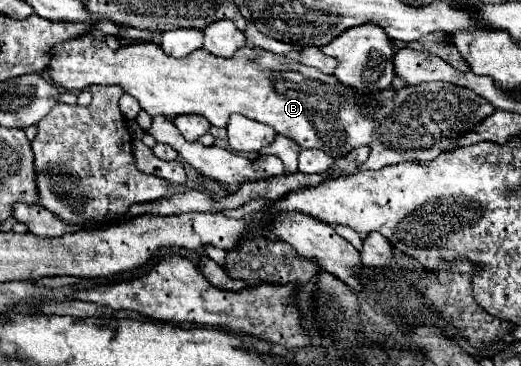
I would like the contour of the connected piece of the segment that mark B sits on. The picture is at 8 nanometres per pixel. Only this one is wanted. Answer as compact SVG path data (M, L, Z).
M100 30L60 44L54 50L48 68L50 78L68 90L84 90L92 84L118 84L126 94L134 96L142 110L146 110L150 116L162 114L172 118L180 114L200 114L206 116L212 126L224 128L230 120L230 114L242 114L272 126L278 134L294 140L302 148L320 148L332 158L346 156L350 148L368 146L368 170L380 170L388 164L412 160L426 162L434 160L438 154L458 148L458 140L464 136L464 128L476 128L480 124L480 100L484 100L482 96L476 96L474 90L466 90L448 82L404 86L400 90L390 86L386 90L376 90L374 94L358 94L348 86L342 86L342 82L334 80L334 76L328 76L316 68L308 68L296 58L276 56L268 50L248 46L240 48L232 58L218 58L204 48L194 50L186 58L172 58L166 56L154 42L128 44L112 52Z

